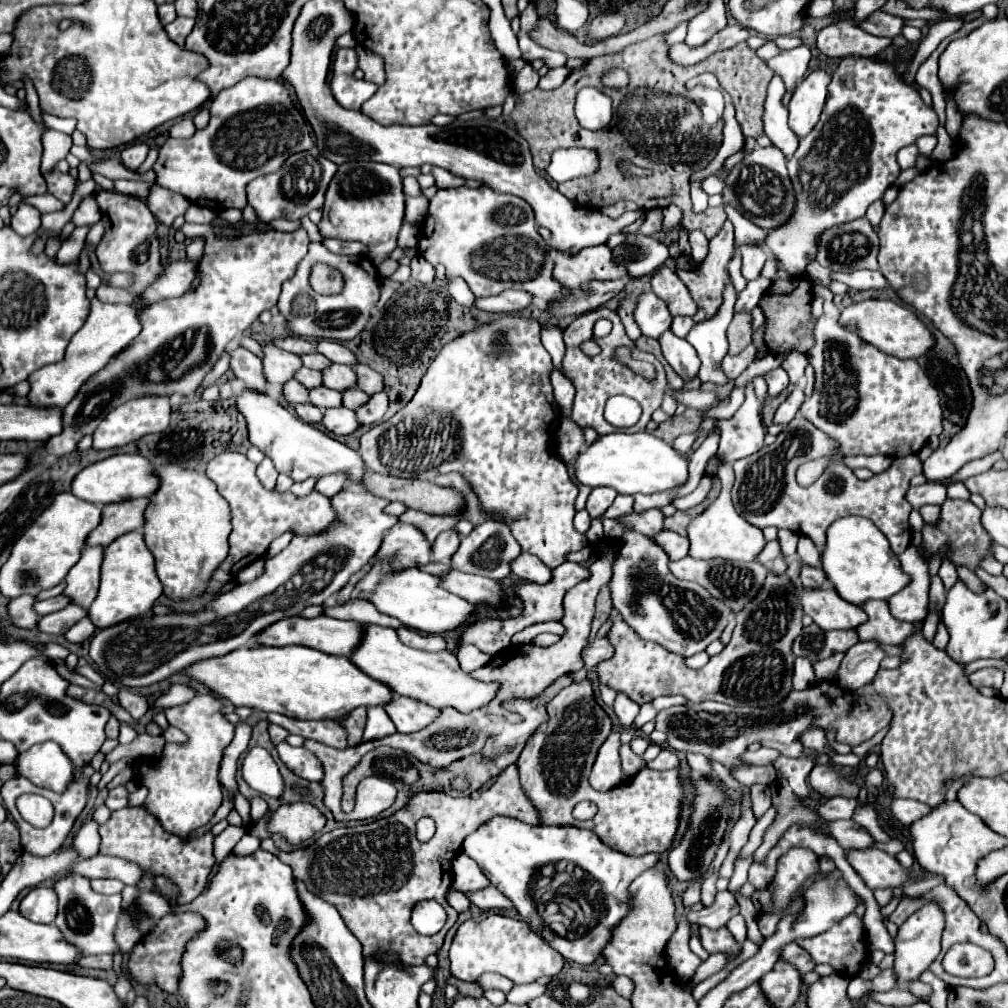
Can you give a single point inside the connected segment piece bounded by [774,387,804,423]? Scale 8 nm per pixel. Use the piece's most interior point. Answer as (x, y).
(786, 411)

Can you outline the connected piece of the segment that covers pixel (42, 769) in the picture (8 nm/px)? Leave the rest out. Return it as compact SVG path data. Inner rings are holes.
M56 743L34 745L14 761L20 775L28 777L34 785L62 793L72 779L74 765Z

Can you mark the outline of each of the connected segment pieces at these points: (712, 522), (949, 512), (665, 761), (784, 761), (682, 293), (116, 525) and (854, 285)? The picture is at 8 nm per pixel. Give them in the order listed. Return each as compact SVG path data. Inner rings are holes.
M718 461L718 473L722 481L722 493L720 497L702 513L698 515L690 527L688 527L688 539L690 539L690 555L696 559L732 559L732 561L756 561L760 551L766 545L766 539L762 535L762 529L754 527L752 523L746 523L734 509L730 501L730 487L734 483L734 471L728 461Z
M946 499L942 505L942 517L936 527L924 525L922 535L924 535L924 547L930 555L940 551L944 555L944 549L950 547L950 559L954 565L966 565L970 569L976 569L982 561L984 555L990 555L990 545L992 539L986 535L986 529L980 523L980 509L972 501L960 501L960 499Z
M662 749L660 755L648 763L648 769L656 769L656 771L666 771L666 769L676 769L676 767L678 767L678 757L670 749Z
M780 755L776 761L774 761L774 767L778 771L780 777L788 779L792 791L806 799L810 795L810 785L808 785L808 775L814 767L814 761L810 757L804 757L804 759L790 759L790 757L784 757Z
M660 267L658 271L654 271L650 283L652 291L662 301L666 301L672 315L688 315L688 317L696 315L698 305L694 303L688 287L678 279L678 275L674 275L672 267Z
M128 499L106 505L102 509L102 523L90 533L88 545L108 547L118 535L142 529L146 507L148 499Z
M860 269L856 273L834 273L832 279L842 281L850 289L856 289L856 291L888 287L888 283L886 283L886 279L884 279L884 275L880 271L868 271L868 269Z

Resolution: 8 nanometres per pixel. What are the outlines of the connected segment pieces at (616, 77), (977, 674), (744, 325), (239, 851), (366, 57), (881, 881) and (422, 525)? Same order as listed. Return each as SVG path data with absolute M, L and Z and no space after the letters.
M608 69L602 75L602 83L606 87L614 87L614 89L622 89L626 87L626 71L624 69Z
M980 669L968 675L970 683L974 687L994 687L1000 689L1002 681L1004 681L1004 671L1002 669Z
M736 313L734 321L728 327L728 341L730 341L730 355L738 355L750 341L750 313Z
M246 833L246 835L236 843L236 847L232 849L232 853L234 853L234 855L252 855L258 847L260 847L260 839L254 837L254 835L250 835L250 833Z
M358 49L358 67L364 71L364 79L376 83L376 85L382 85L386 81L384 77L384 63L378 55L370 53L368 49Z
M848 851L848 863L864 879L870 889L894 889L902 887L910 873L904 869L896 857L890 857L884 851Z
M404 511L398 519L404 523L414 523L414 527L418 527L430 543L436 539L438 533L452 529L456 521L460 521L460 517L438 517L438 515L426 515L422 511Z

